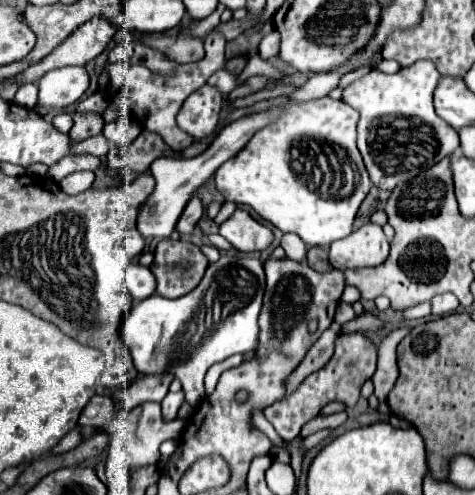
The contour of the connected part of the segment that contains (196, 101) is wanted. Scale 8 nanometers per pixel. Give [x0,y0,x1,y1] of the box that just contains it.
[177,86,223,140]

